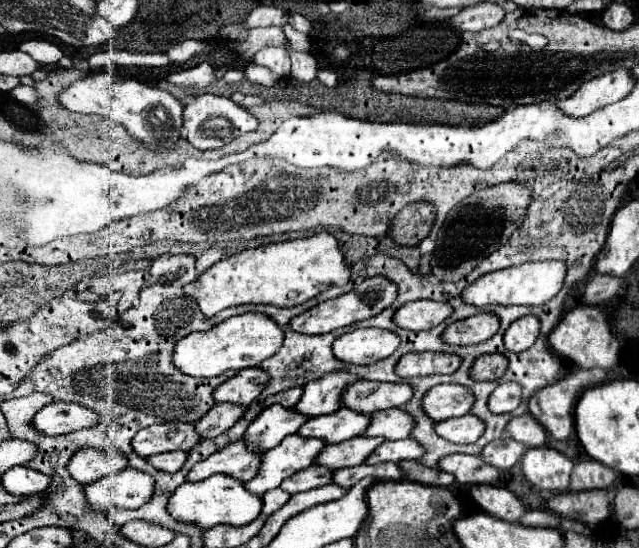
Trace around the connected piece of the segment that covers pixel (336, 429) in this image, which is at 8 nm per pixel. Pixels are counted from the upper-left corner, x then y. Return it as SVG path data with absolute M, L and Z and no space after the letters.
M341 407L341 411L333 415L321 415L317 419L309 419L303 427L299 427L297 435L305 439L323 439L325 445L343 443L357 435L361 435L369 425L369 415L349 411Z

